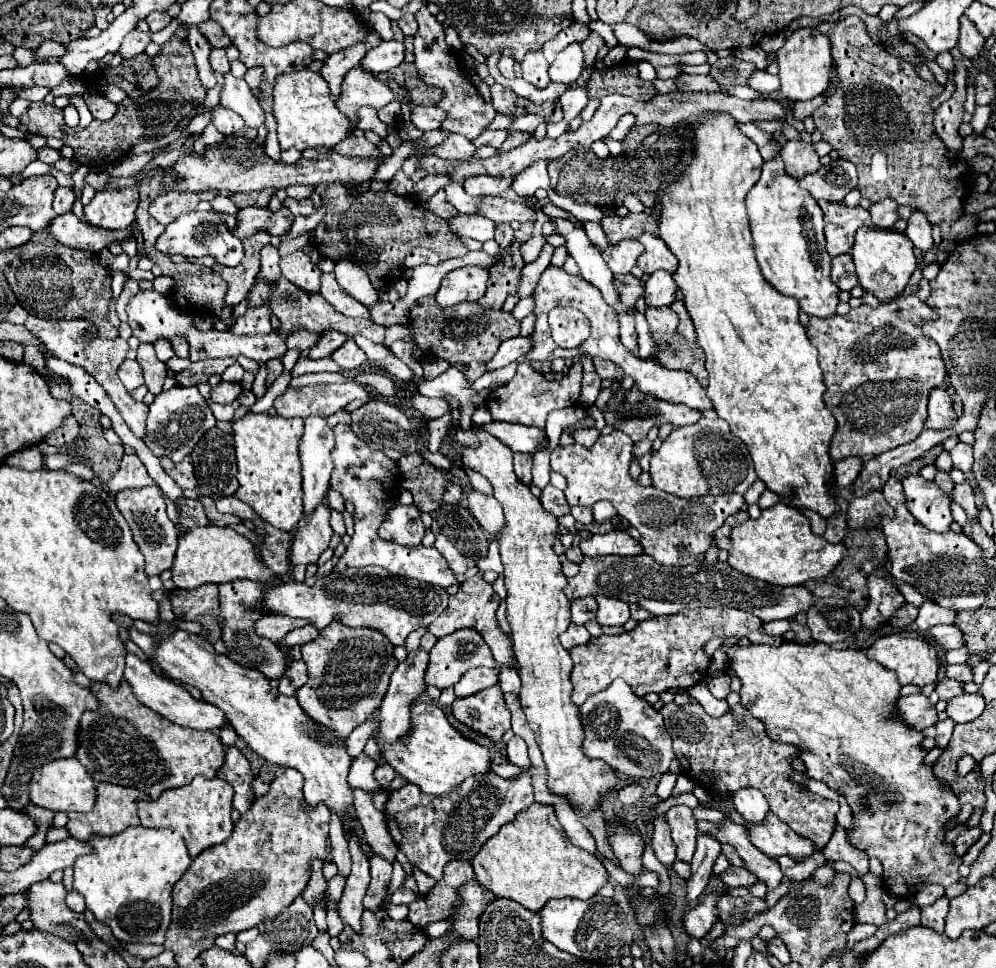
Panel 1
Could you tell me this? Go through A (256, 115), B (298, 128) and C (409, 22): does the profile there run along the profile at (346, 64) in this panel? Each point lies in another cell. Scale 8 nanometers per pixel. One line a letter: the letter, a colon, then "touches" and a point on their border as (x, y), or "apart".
A: apart
B: touches (327, 86)
C: apart

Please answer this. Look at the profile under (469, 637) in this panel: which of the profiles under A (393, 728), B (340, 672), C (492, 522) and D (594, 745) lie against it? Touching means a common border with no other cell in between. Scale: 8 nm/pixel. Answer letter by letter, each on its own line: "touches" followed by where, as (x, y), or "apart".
A: touches (426, 668)
B: apart
C: apart
D: apart

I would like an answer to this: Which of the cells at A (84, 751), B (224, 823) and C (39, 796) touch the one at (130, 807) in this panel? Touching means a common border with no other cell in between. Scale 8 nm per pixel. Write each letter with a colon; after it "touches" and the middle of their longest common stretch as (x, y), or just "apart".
A: touches (125, 786)
B: touches (137, 804)
C: touches (95, 797)

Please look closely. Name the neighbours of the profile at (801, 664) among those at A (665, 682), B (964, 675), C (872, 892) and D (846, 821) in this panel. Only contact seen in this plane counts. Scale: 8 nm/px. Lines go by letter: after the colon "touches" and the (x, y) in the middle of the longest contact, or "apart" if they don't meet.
A: touches (767, 644)
B: apart
C: touches (883, 883)
D: touches (852, 815)

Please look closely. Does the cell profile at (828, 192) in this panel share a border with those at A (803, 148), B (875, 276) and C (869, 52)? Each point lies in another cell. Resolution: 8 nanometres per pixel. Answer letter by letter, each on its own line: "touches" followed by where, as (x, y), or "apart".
A: touches (810, 172)
B: apart
C: touches (854, 165)

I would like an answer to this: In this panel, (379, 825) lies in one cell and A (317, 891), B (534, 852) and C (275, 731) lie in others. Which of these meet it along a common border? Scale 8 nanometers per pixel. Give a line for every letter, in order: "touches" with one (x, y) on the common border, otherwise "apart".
A: apart
B: apart
C: touches (353, 803)

